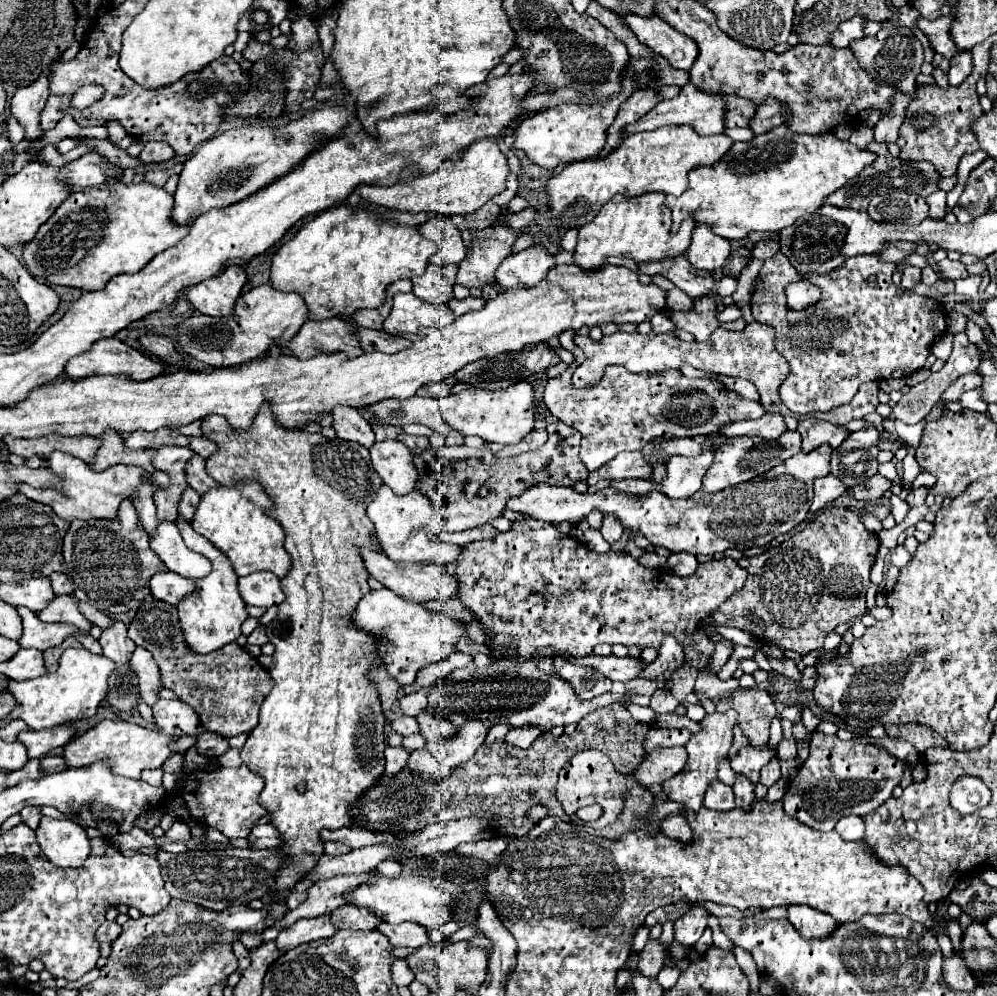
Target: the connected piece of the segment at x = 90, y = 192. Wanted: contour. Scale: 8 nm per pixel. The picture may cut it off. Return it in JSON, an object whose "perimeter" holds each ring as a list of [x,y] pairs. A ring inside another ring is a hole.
{"perimeter":[[[117,181],[115,185],[87,187],[83,191],[71,193],[53,213],[53,217],[41,225],[33,241],[23,249],[23,261],[33,277],[47,285],[67,285],[79,287],[83,291],[95,291],[107,285],[109,279],[121,273],[141,271],[157,253],[177,245],[191,229],[191,225],[177,225],[171,217],[173,213],[173,195],[163,187],[153,183],[129,183]]]}

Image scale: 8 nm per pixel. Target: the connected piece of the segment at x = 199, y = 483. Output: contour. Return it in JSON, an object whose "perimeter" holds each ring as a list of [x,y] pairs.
{"perimeter":[[[193,455],[187,465],[185,465],[185,477],[187,477],[187,483],[201,495],[205,493],[205,489],[213,489],[217,487],[217,481],[213,481],[207,471],[205,471],[205,459],[201,455]]]}

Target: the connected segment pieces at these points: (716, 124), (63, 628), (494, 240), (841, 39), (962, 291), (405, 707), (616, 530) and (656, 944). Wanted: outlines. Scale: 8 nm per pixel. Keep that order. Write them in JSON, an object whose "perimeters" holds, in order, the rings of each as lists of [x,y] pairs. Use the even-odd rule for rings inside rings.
{"perimeters":[[[[687,83],[681,87],[679,95],[671,101],[661,101],[657,103],[641,121],[635,121],[629,125],[625,131],[627,133],[637,133],[637,131],[653,131],[665,125],[693,125],[701,135],[717,135],[725,131],[725,115],[727,115],[727,95],[723,93],[713,93],[713,91],[701,91],[693,83]]],[[[17,607],[19,617],[23,619],[23,635],[19,637],[21,647],[33,647],[45,651],[53,645],[59,645],[65,637],[79,633],[73,625],[65,623],[43,623],[37,615],[25,607]]],[[[505,223],[473,231],[473,243],[467,249],[467,257],[459,263],[459,273],[455,283],[467,289],[471,287],[485,289],[487,285],[491,285],[501,293],[501,287],[497,285],[495,279],[495,271],[497,265],[505,257],[509,257],[517,235],[519,231]]],[[[851,17],[849,21],[841,23],[841,27],[837,27],[837,31],[831,35],[831,45],[835,49],[843,49],[849,47],[851,41],[857,41],[863,37],[863,17]]],[[[969,275],[969,277],[963,279],[963,281],[955,281],[955,293],[959,293],[959,295],[969,295],[969,297],[977,297],[979,283],[981,283],[981,277]]],[[[425,687],[400,700],[400,707],[404,715],[416,717],[426,706],[427,696],[432,687]]],[[[603,517],[603,523],[601,523],[601,535],[603,535],[603,539],[611,545],[611,543],[615,543],[615,541],[619,541],[621,539],[621,535],[623,535],[623,527],[621,527],[621,523],[617,523],[615,521],[615,517]]],[[[653,939],[649,941],[643,951],[639,953],[639,961],[637,961],[637,967],[643,975],[647,977],[655,977],[663,967],[675,967],[677,965],[677,959],[669,953],[669,945],[661,943],[659,939]]]]}

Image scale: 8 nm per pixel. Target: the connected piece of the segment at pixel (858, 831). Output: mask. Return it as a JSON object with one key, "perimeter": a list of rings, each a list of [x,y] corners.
{"perimeter":[[[849,815],[849,817],[841,817],[841,821],[837,821],[835,831],[845,841],[861,841],[861,837],[865,833],[865,825],[863,825],[863,819],[861,817]]]}

